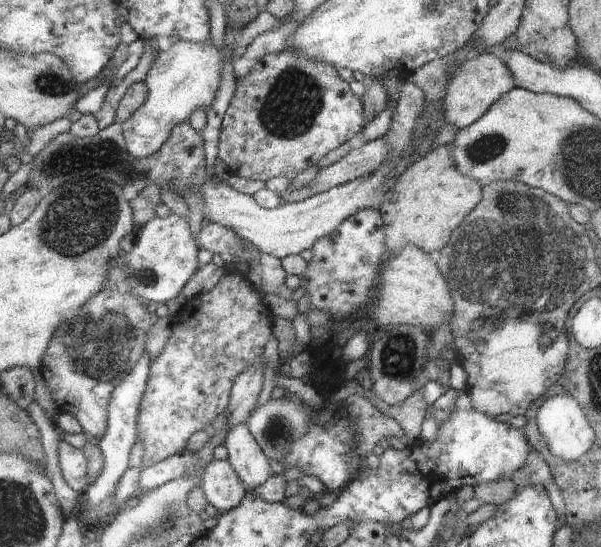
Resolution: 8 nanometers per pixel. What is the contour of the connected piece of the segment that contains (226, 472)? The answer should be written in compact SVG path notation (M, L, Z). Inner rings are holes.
M215 460L211 463L202 486L211 504L218 510L225 510L225 513L235 512L237 507L242 506L249 493L249 488L229 460Z

